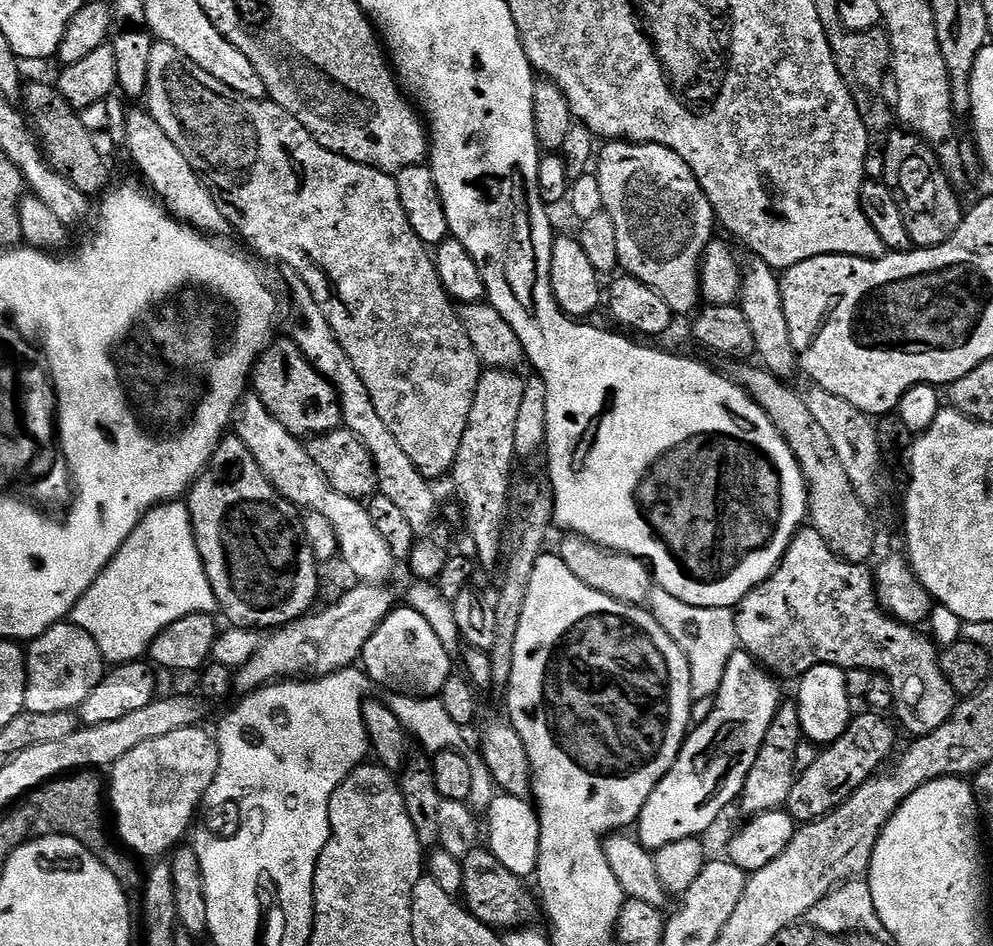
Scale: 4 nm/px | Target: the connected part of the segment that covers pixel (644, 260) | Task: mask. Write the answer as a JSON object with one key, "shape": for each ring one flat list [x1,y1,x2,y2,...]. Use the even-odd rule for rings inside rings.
{"shape":[[614,140,605,143,598,152,600,169,595,169,598,186,602,186,604,211,614,218,614,231,618,233,618,258,620,268,627,275,646,282,670,306,677,316,691,317,701,307,700,262,708,243,713,240,712,224,714,217,712,207,690,166,666,146,657,144,633,144,627,140]]}

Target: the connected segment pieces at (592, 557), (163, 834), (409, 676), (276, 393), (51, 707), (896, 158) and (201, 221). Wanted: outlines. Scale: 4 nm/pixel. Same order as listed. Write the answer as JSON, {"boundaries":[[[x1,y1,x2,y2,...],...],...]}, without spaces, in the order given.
{"boundaries":[[[575,534,563,537,558,555,562,562,578,582,590,586,590,590,598,590,598,594,606,594,606,598,614,598,623,604,647,605,648,596,654,587,652,569,643,560,627,556,625,552,611,552,608,548,600,548,589,540]],[[197,726,186,730,174,730,174,734,166,734,166,738,158,738,154,742,142,742,126,754,110,769,110,808,116,811,114,828,120,831,119,839,129,844,140,856,160,856,171,853,181,843,180,840,188,832,192,819,196,816,196,807,205,803,207,788,214,782,219,768,219,746,210,731,203,732]],[[407,606,393,607,392,613,374,630,370,642,366,642,362,657,362,668,373,685,381,684,384,690,404,693,415,697,439,697,446,682,454,674,453,653,438,642,438,634,430,622,418,614,418,610]],[[277,339,256,361,250,384,262,406,266,406,266,410,270,410,270,414,274,414,274,418,278,418,278,422,286,426,286,430,290,430,290,434,311,438,324,436,341,427,340,395,334,385,305,358,300,352,300,347,291,339]],[[71,622,55,624,27,645,28,685,24,706,27,711,54,714,79,709,103,678,106,661,92,638]],[[896,130,887,140,888,144,883,145,886,162,883,181,896,195,913,245,917,248,942,246,964,221,965,209,960,208,960,200,956,197,959,196,957,189,948,181,948,175,944,173,935,152,919,136,914,136,907,130]],[[143,107,140,108,134,110,132,108,127,113,126,151,132,155,132,160,136,163,137,168,148,179,149,186,153,188,151,191,175,219,208,234,224,234,224,231,229,231,230,225,222,214,222,210,218,210,218,202,214,202,210,190,206,190,206,186,200,175,194,170,194,166,190,166,190,162,186,162,186,154,182,154,182,150,178,150,178,146,174,146,174,142,170,142,166,130,162,130,162,126,158,126,158,122,154,122,152,113]]]}

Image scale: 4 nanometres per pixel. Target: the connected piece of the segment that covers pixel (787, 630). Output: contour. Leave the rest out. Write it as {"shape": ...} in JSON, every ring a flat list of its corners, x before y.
{"shape":[[801,529,792,540,790,546,787,548,786,554,780,560,779,566,772,572,766,580,763,581,752,592,748,593,738,605,736,612,736,638,739,647,745,652,749,652,754,657,756,663,763,666,773,677,781,678,780,676,794,676,794,678,801,678,812,668,819,664,829,664,838,669,847,670,850,668,864,668,867,672,879,674,886,677,890,686,893,688,893,702,894,702,894,716,898,721,900,719,899,727,906,731,912,732,913,737,928,736,934,730,938,730,938,726,942,726,954,714,958,703,956,691,950,686,950,682,946,682,946,674,942,674,940,669,940,652,937,645,933,643,927,635,919,636,917,629,910,624,903,624,900,620,895,620,889,616,880,606,879,599,876,594,876,581,873,573,869,571,863,564,848,563,841,560,837,555,829,550,828,545,824,541,818,539,814,540,814,534,811,529]]}

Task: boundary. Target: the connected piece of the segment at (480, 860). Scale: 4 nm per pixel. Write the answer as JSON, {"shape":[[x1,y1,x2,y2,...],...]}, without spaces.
{"shape":[[477,846,462,862,464,866,463,903,474,918,481,920,493,930,515,930,528,926,538,916,538,900,535,895,528,893,528,888,521,877,510,874,498,858,488,851,487,847]]}

